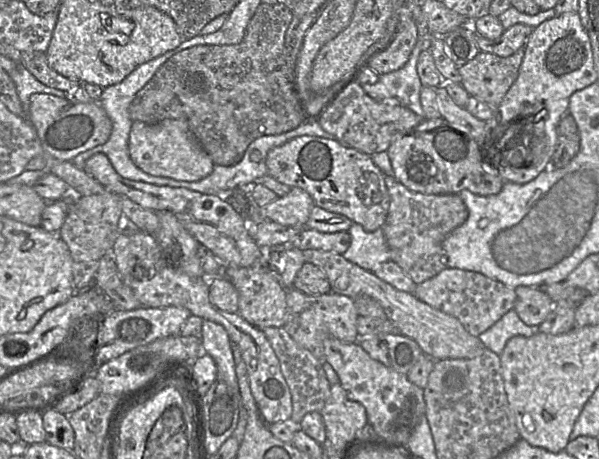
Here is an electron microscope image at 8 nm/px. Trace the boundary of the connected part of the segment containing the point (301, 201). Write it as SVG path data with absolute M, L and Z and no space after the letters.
M291 187L288 194L264 206L261 217L283 226L304 229L313 206L314 202L307 192Z

